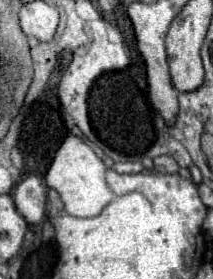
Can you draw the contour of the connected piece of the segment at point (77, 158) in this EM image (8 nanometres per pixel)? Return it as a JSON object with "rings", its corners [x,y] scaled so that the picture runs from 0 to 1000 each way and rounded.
{"rings":[[[315,487],[315,502],[277,523],[277,538],[258,545],[258,566],[221,609],[211,652],[230,674],[268,681],[305,753],[333,774],[362,781],[427,781],[455,774],[465,760],[484,760],[484,746],[531,717],[531,688],[512,681],[502,652],[493,652],[493,588],[484,573],[362,487]]]}

